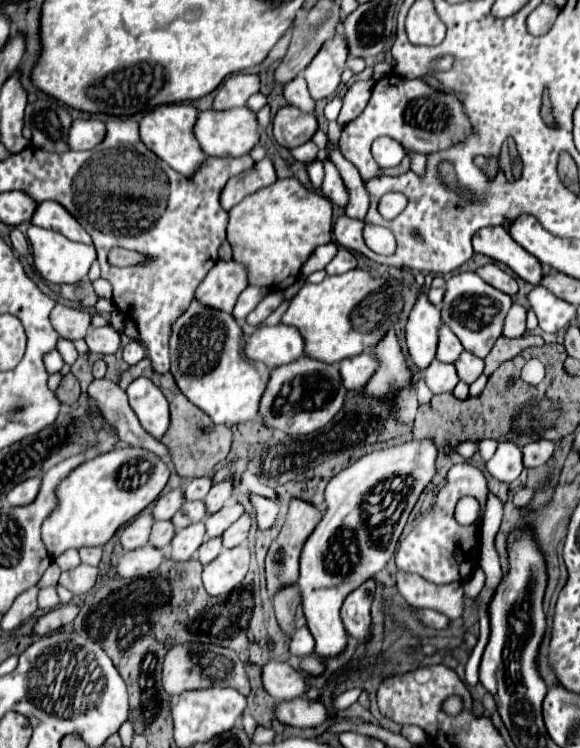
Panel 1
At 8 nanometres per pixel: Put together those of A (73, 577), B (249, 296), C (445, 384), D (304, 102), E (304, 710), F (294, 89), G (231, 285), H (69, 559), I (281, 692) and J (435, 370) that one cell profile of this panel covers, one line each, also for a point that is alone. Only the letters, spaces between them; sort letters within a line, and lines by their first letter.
A
B
C J
D F
E
G
H
I

